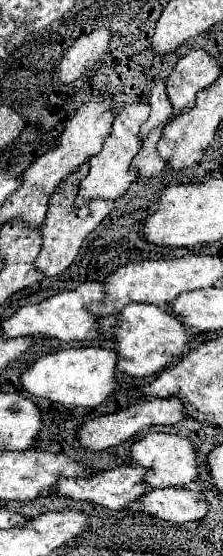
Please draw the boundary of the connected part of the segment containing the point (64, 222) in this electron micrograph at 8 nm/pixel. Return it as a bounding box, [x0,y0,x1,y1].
[35,163,113,277]

